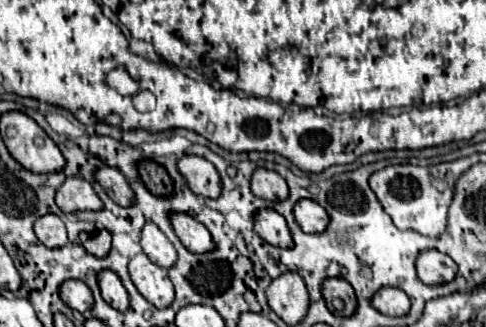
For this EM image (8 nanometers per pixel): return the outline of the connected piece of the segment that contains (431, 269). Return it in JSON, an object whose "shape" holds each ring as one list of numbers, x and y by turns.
{"shape":[[425,250,417,258,417,274,423,284,447,284,457,276,457,264,439,250]]}

